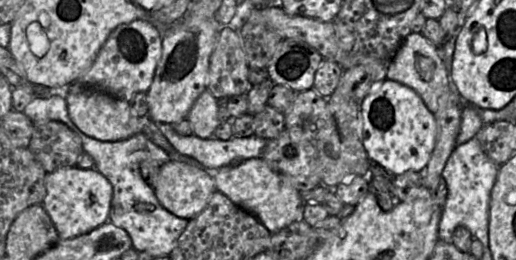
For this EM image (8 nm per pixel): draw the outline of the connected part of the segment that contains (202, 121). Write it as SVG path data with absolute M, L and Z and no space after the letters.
M206 89L196 99L187 115L193 134L204 139L213 137L220 123L217 113L218 100Z

